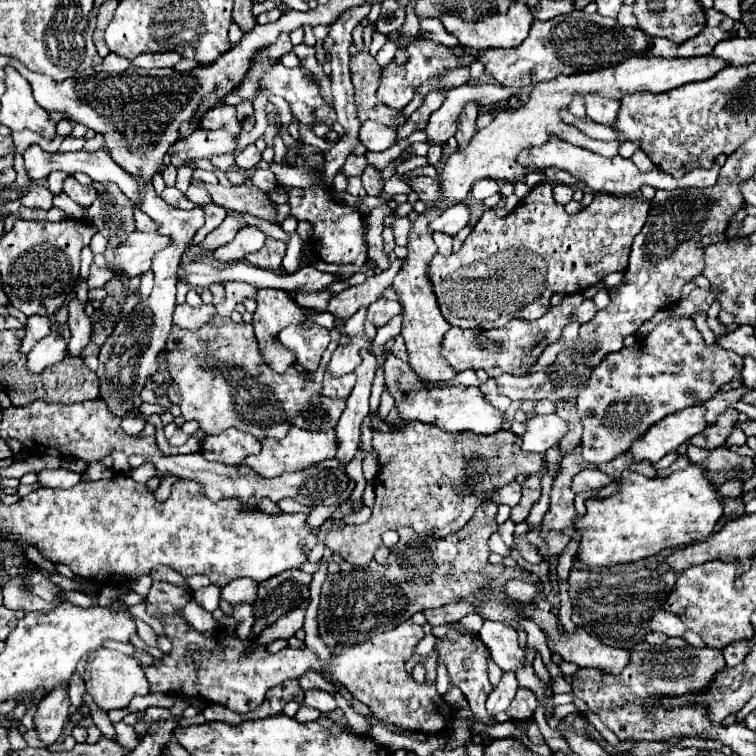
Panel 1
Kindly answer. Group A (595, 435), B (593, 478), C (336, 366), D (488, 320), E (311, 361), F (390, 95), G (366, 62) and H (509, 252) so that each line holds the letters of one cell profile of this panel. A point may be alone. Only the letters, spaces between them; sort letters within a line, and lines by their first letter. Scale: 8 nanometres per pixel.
A
B
C
D H
E
F
G

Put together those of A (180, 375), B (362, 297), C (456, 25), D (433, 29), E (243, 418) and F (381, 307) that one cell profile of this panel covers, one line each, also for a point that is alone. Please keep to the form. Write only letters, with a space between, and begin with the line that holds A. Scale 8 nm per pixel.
A E
B
C
D
F

